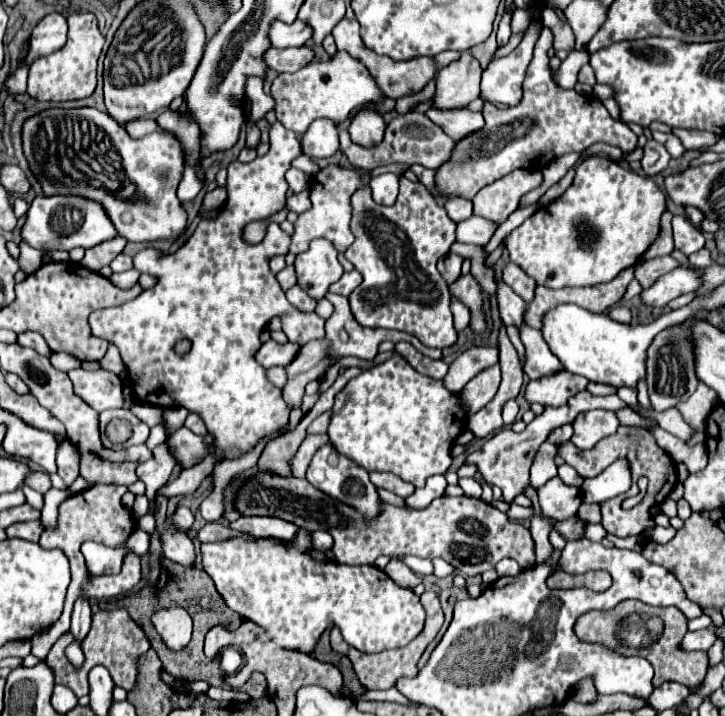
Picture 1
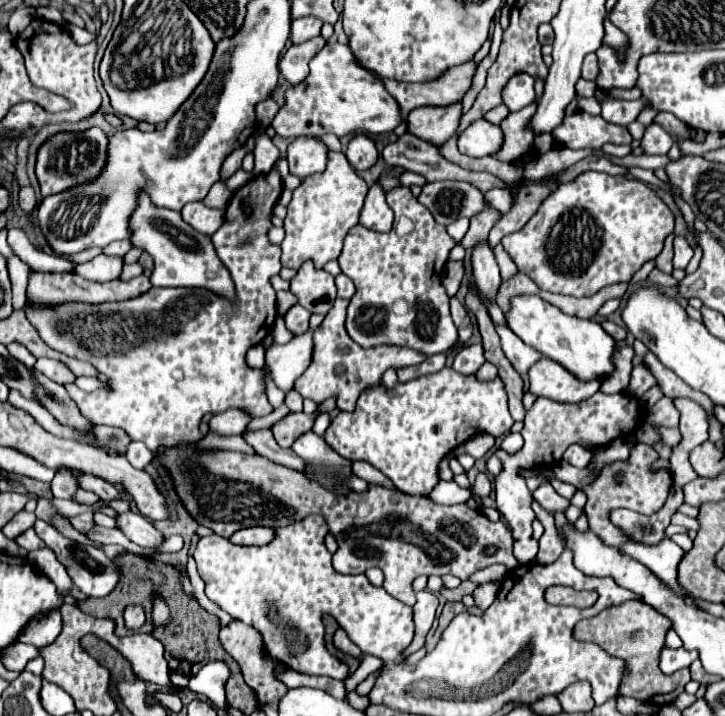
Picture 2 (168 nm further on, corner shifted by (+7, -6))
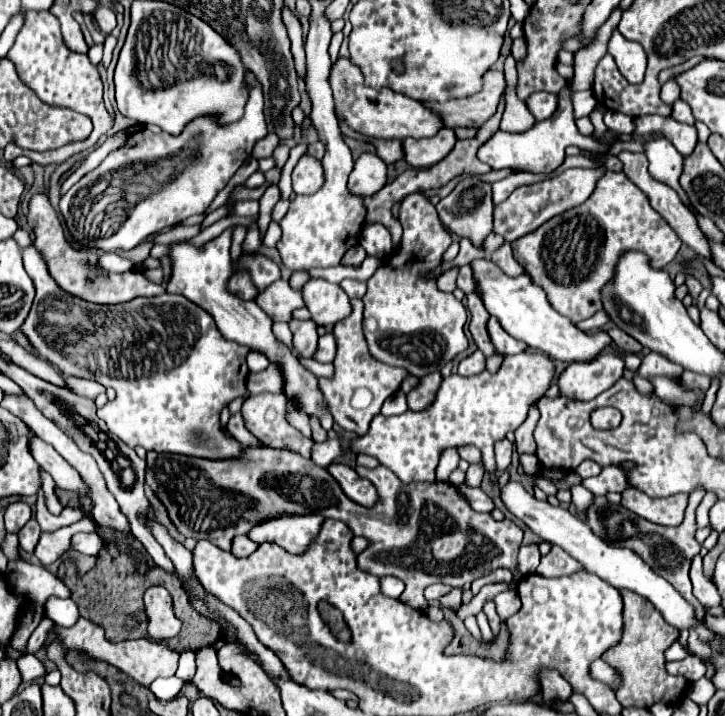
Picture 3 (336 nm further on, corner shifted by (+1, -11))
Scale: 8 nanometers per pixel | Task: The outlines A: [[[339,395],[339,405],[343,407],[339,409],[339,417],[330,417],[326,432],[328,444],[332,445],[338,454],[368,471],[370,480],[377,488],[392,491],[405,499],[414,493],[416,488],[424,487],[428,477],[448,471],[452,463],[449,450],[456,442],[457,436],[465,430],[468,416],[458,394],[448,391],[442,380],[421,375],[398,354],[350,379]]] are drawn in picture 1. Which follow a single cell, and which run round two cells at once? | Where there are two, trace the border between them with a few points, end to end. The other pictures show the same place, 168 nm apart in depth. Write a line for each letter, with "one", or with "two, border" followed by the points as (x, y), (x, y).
A: two, border (368, 473), (373, 470), (391, 472), (416, 487)

